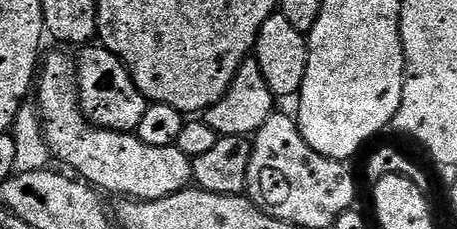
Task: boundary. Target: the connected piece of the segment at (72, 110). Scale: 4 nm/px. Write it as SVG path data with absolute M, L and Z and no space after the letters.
M51 54L47 58L46 55L37 82L37 105L48 148L56 159L59 157L68 166L64 166L68 171L74 172L96 191L108 190L111 194L120 194L120 199L140 202L156 202L192 185L192 159L187 158L178 145L157 148L153 144L145 144L134 133L100 130L92 126L78 107L79 91L73 81L76 74L74 57Z

